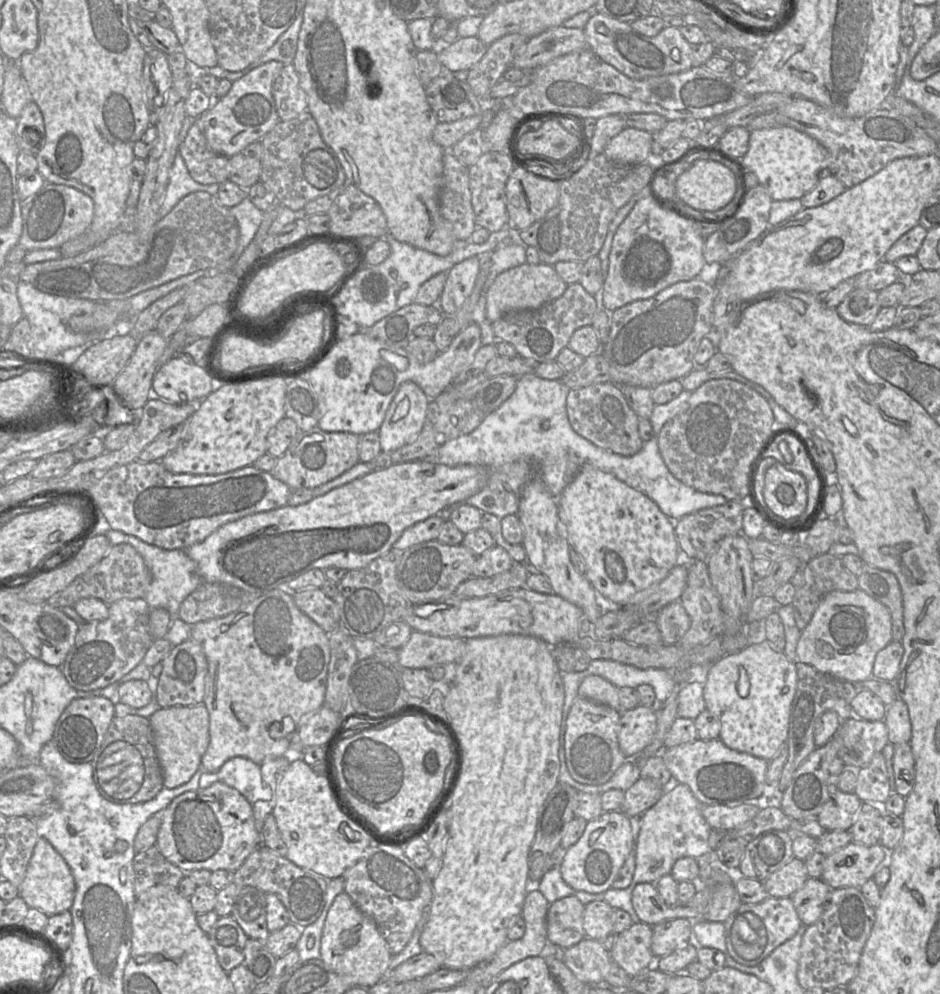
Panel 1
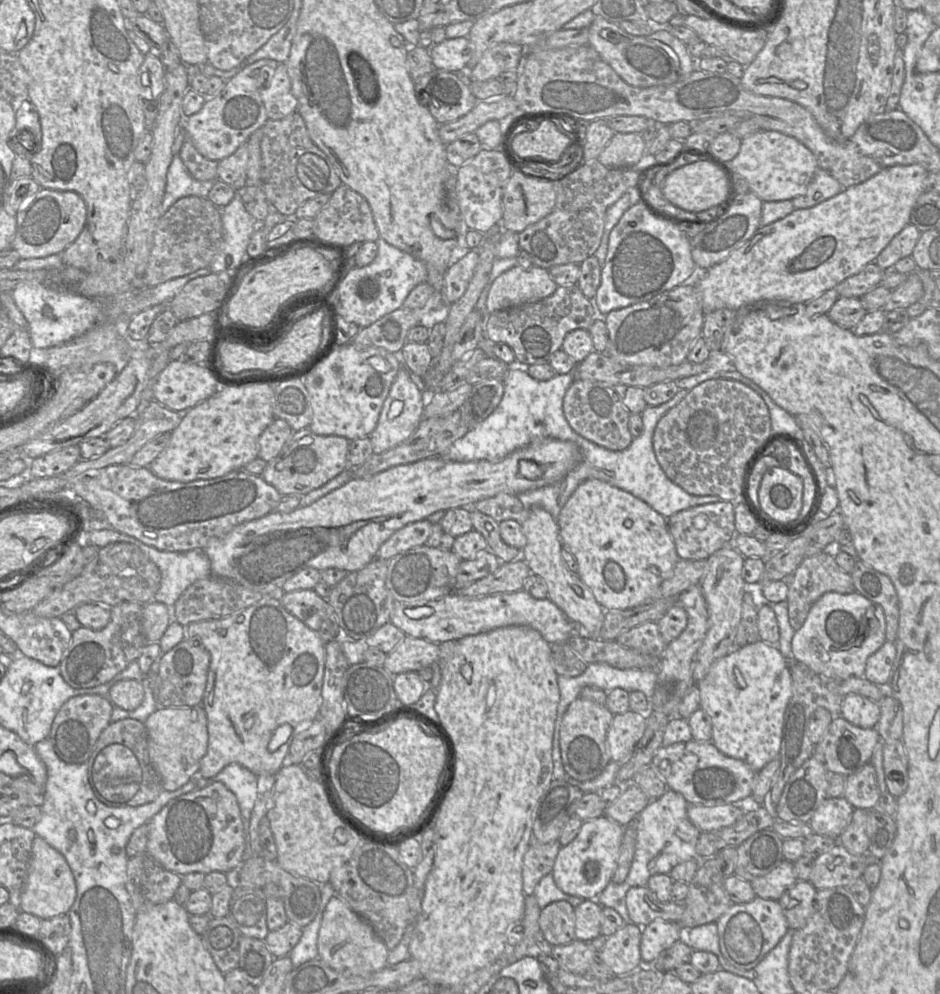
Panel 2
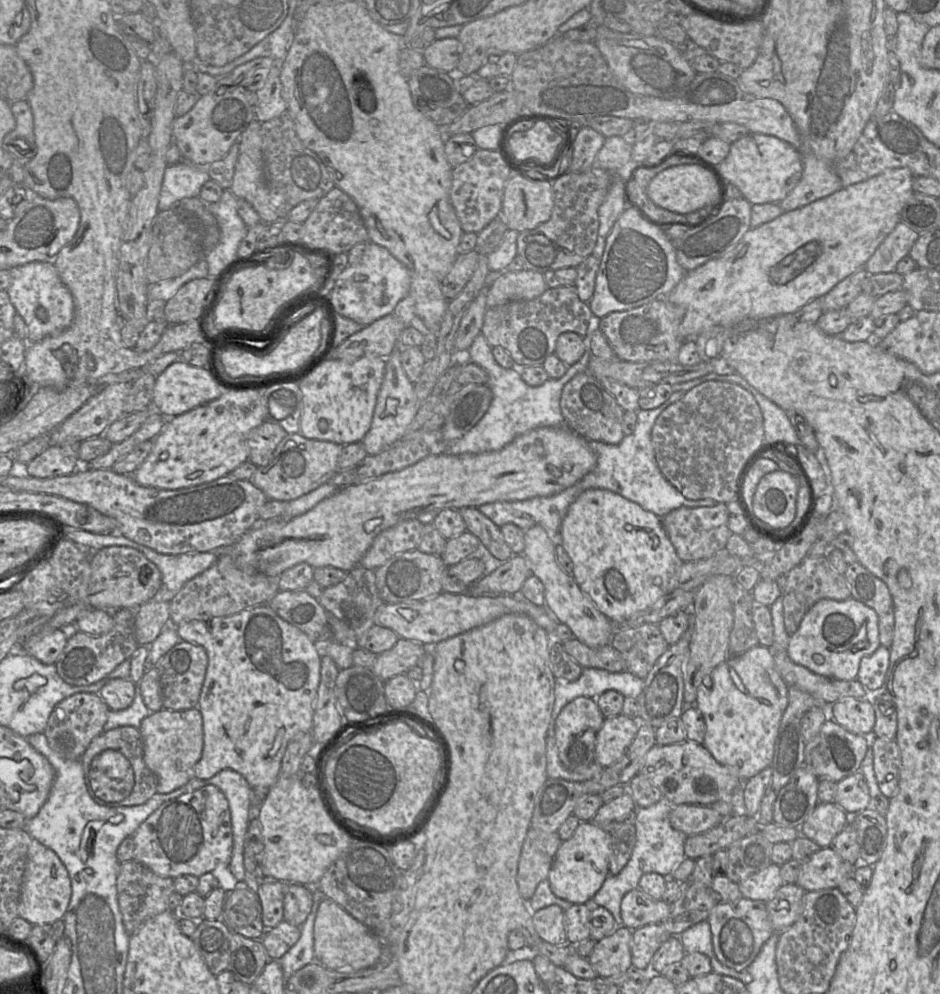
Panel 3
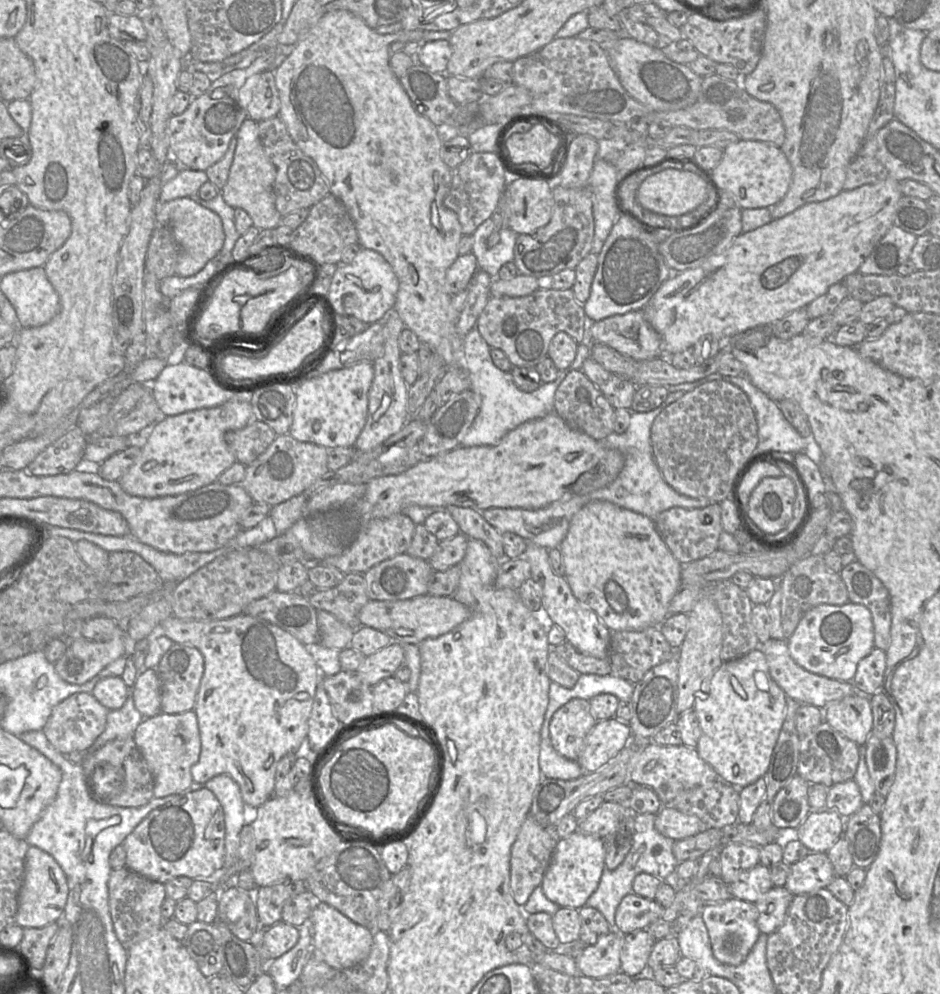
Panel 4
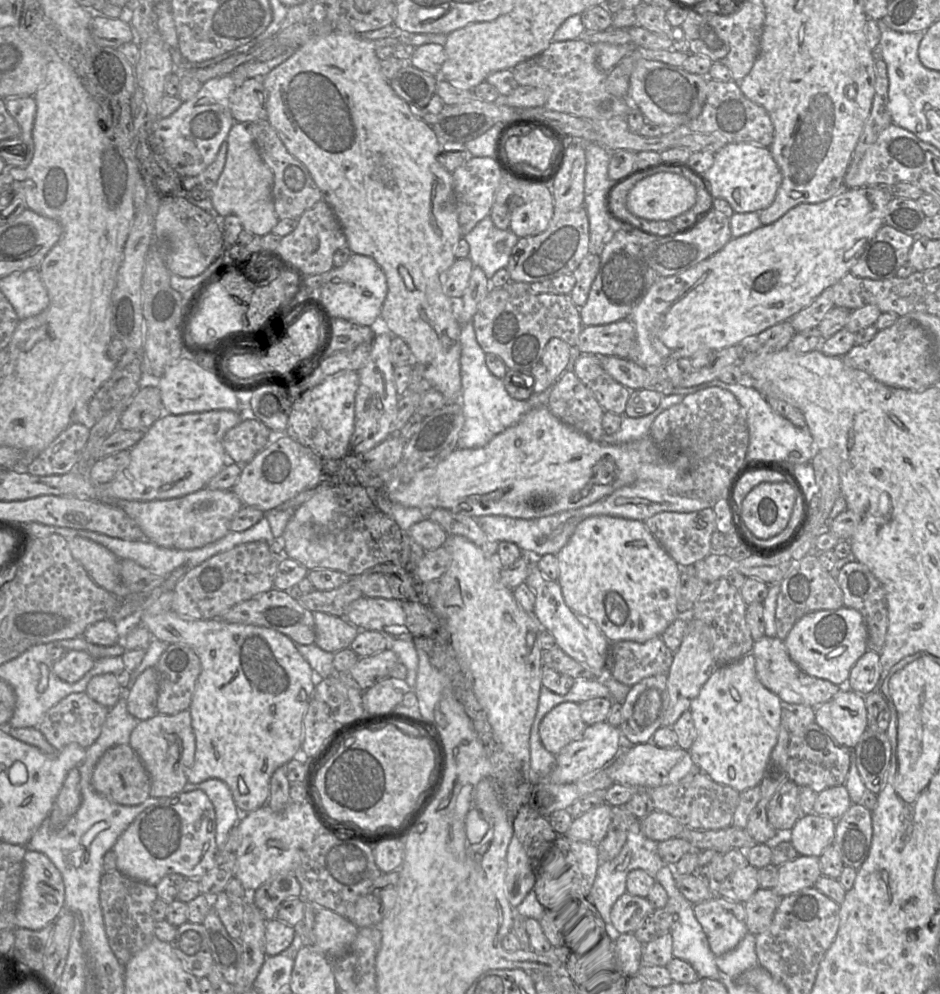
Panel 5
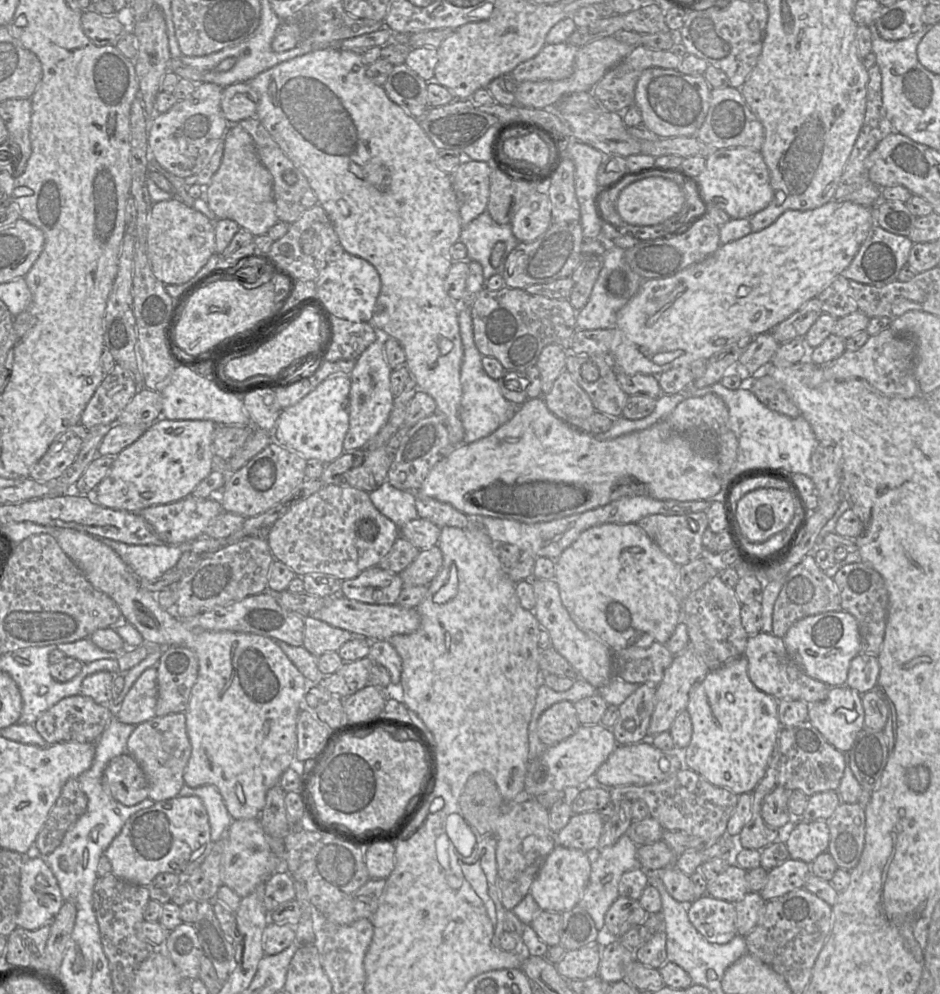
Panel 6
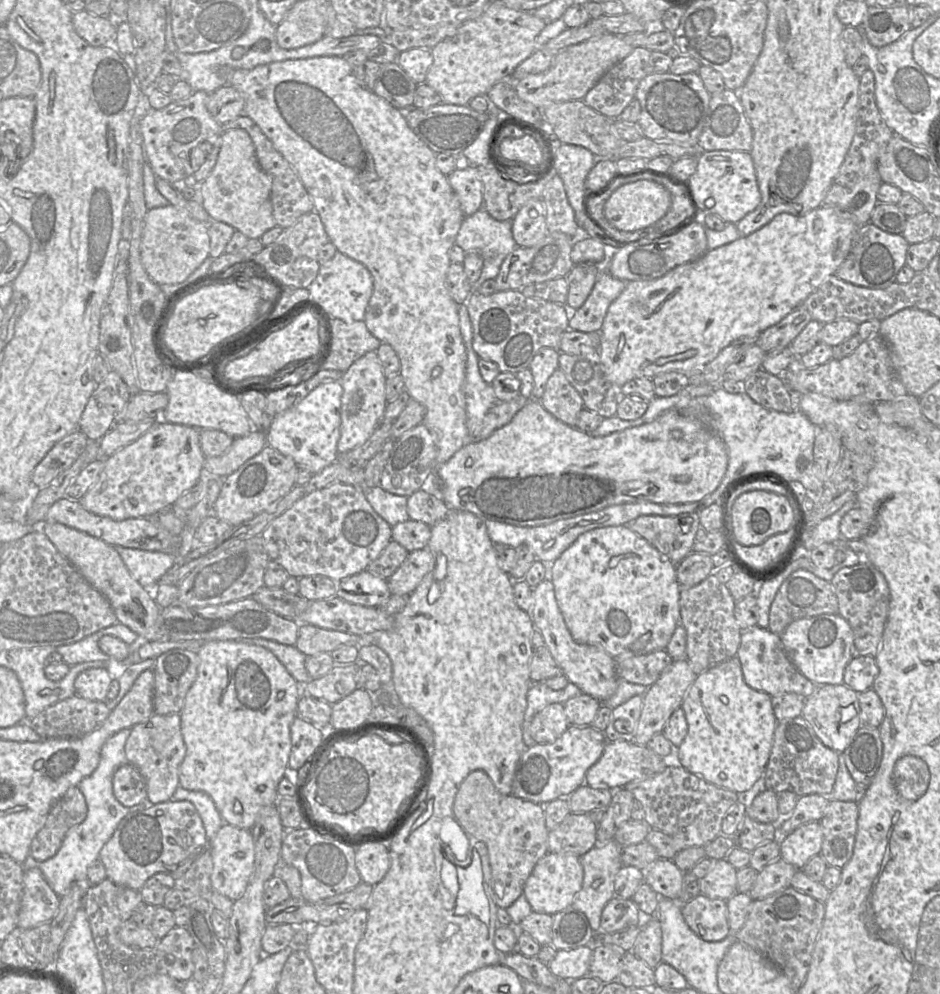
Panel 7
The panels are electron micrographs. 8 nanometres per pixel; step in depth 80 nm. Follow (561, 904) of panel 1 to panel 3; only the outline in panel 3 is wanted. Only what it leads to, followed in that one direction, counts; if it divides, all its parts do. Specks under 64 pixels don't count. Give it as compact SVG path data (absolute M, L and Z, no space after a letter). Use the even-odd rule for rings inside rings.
M551 905L532 913L535 930L541 939L552 945L567 943L564 910Z

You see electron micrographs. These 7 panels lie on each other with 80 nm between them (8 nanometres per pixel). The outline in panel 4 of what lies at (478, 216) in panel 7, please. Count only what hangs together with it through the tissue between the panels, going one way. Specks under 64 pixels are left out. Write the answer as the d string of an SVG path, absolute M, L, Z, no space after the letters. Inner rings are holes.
M490 217L472 234L472 253L477 259L478 269L487 272L492 280L497 278L498 271L504 264L513 261L514 247L519 235L510 228L501 230L499 243L494 247L488 247L486 240L493 231L494 221Z

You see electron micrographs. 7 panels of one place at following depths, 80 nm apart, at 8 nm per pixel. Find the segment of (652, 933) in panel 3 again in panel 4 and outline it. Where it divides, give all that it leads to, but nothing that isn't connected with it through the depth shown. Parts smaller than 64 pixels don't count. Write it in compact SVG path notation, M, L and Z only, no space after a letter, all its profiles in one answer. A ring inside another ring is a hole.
M646 929L636 930L623 936L620 954L621 971L631 977L647 973L647 961L656 942Z

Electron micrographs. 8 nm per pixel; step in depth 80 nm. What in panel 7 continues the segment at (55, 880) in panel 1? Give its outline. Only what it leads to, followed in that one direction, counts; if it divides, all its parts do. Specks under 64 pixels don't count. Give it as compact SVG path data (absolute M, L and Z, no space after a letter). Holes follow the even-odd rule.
M39 868L24 872L18 927L29 929L50 922L59 904L60 897L49 886Z

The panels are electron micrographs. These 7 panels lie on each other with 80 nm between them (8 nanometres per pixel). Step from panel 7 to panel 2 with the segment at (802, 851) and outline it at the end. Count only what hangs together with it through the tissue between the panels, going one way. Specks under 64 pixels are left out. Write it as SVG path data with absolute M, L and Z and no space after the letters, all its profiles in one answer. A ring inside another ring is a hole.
M826 798L808 822L814 834L838 839L851 821L854 807L844 798Z

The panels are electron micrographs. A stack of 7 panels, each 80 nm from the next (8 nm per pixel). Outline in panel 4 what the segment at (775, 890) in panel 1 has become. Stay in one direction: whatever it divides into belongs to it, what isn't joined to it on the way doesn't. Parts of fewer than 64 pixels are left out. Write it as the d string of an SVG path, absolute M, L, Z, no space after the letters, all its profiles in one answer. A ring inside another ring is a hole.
M758 864L741 873L739 878L731 883L729 887L733 898L755 903L773 887L770 869Z

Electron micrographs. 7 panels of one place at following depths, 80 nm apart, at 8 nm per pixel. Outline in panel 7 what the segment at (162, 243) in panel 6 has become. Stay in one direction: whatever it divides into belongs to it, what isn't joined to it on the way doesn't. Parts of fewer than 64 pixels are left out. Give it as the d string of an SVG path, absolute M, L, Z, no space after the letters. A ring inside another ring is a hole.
M171 204L147 211L140 246L141 262L149 277L160 285L184 282L209 257L208 224L194 219L186 210Z

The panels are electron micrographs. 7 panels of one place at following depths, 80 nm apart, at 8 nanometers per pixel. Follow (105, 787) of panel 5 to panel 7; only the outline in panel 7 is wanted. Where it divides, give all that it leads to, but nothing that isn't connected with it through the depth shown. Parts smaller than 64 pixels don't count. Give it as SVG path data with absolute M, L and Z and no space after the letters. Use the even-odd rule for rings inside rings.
M127 762L113 775L113 793L122 805L131 807L147 799L146 782L138 769Z

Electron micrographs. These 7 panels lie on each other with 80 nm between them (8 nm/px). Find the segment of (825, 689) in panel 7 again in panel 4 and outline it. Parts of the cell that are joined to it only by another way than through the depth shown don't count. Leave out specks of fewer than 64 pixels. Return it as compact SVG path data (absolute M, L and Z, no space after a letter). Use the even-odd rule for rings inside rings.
M854 693L820 709L823 709L823 721L857 745L865 744L873 727L869 697Z

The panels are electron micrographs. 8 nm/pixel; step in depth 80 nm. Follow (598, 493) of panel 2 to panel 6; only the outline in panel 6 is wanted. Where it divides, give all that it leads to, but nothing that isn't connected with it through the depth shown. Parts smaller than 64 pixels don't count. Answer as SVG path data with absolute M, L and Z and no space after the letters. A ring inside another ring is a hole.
M606 523L593 526L583 531L577 540L566 548L562 554L555 559L555 578L558 584L560 597L563 605L569 612L572 620L583 631L597 637L606 643L613 651L628 647L647 648L653 643L665 644L675 631L676 625L682 619L682 602L678 598L678 571L675 564L637 523L618 524Z

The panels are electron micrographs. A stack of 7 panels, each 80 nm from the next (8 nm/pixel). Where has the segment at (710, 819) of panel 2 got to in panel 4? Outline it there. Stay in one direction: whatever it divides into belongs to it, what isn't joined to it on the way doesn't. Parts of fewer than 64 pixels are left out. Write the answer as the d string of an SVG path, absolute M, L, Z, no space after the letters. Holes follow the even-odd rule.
M664 806L656 814L654 827L659 833L673 840L691 837L708 829L697 816Z

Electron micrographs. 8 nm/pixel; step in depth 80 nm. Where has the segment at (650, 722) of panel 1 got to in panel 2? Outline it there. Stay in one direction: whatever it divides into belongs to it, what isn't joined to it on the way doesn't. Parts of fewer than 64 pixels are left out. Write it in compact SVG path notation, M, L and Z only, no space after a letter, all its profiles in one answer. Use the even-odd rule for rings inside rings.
M631 710L614 715L607 732L611 759L623 763L632 754L646 728L646 718Z

